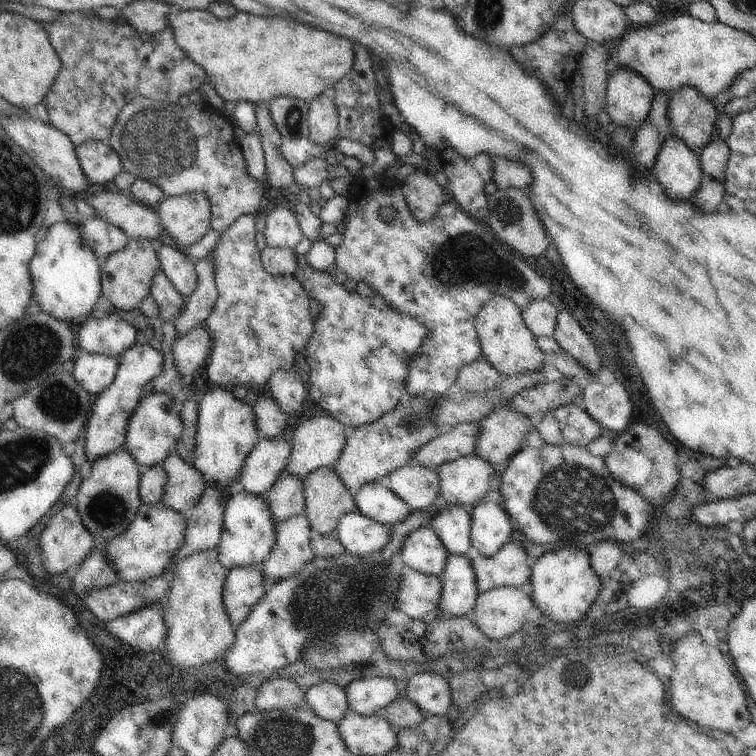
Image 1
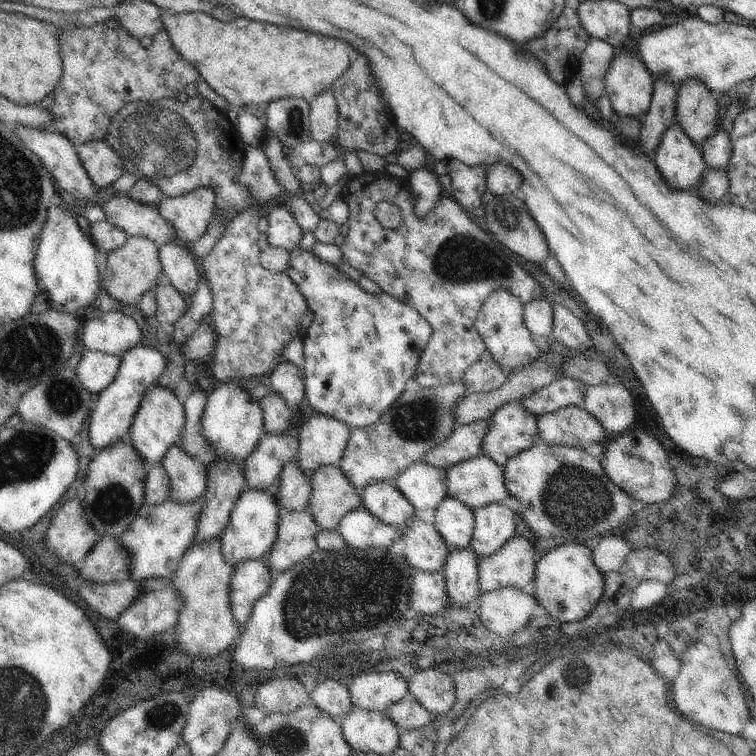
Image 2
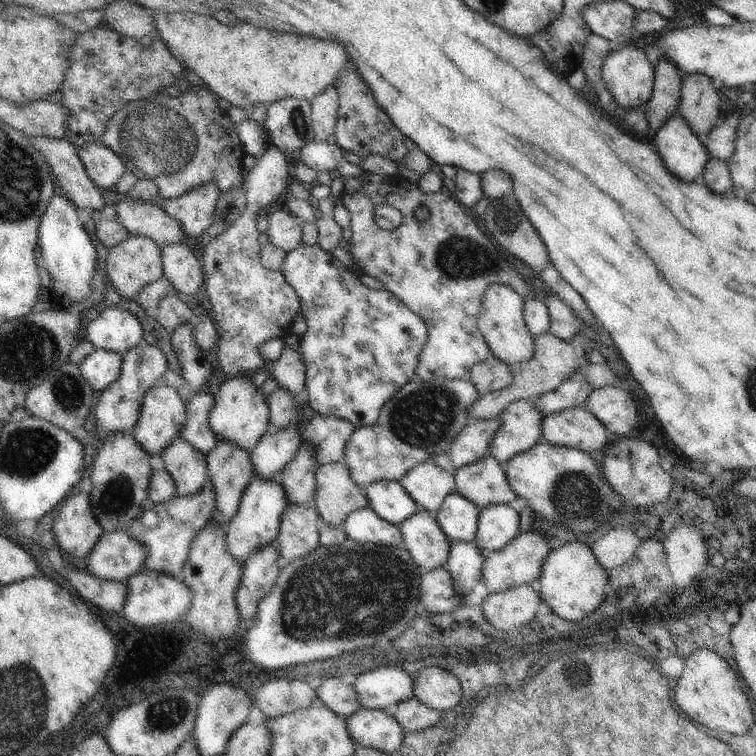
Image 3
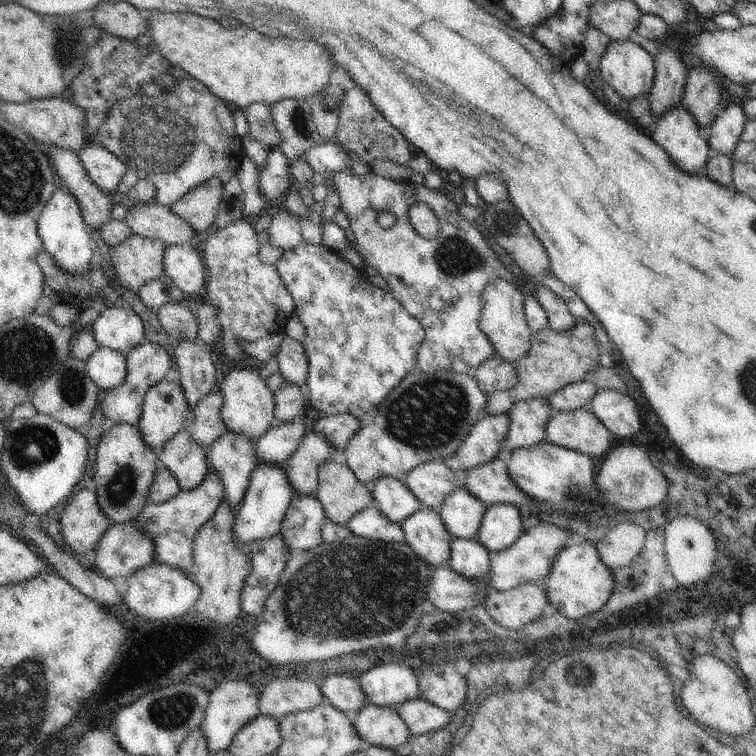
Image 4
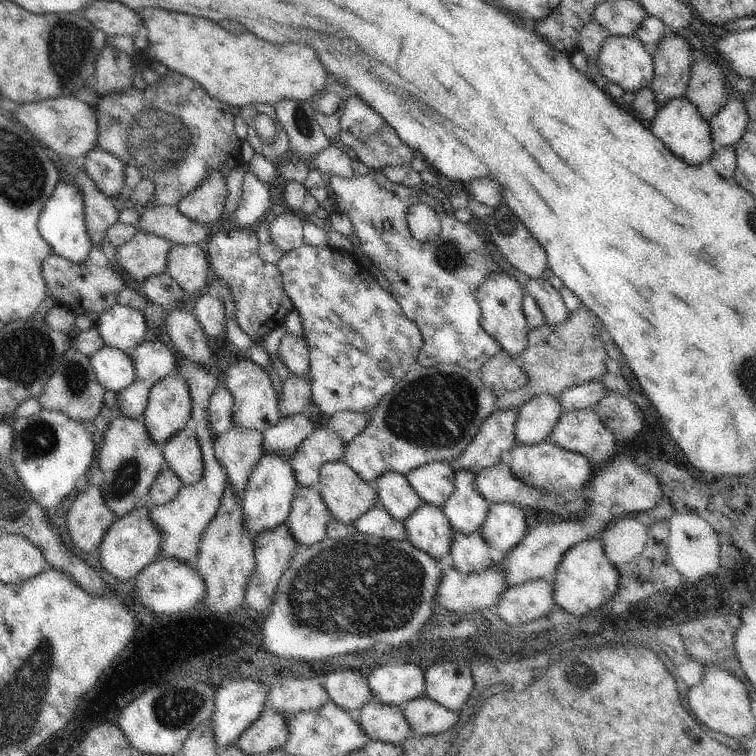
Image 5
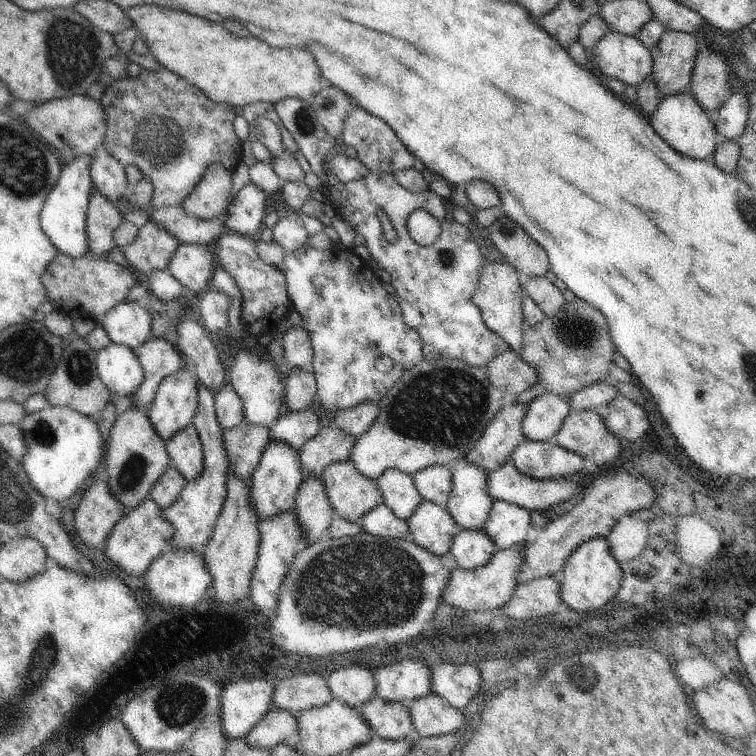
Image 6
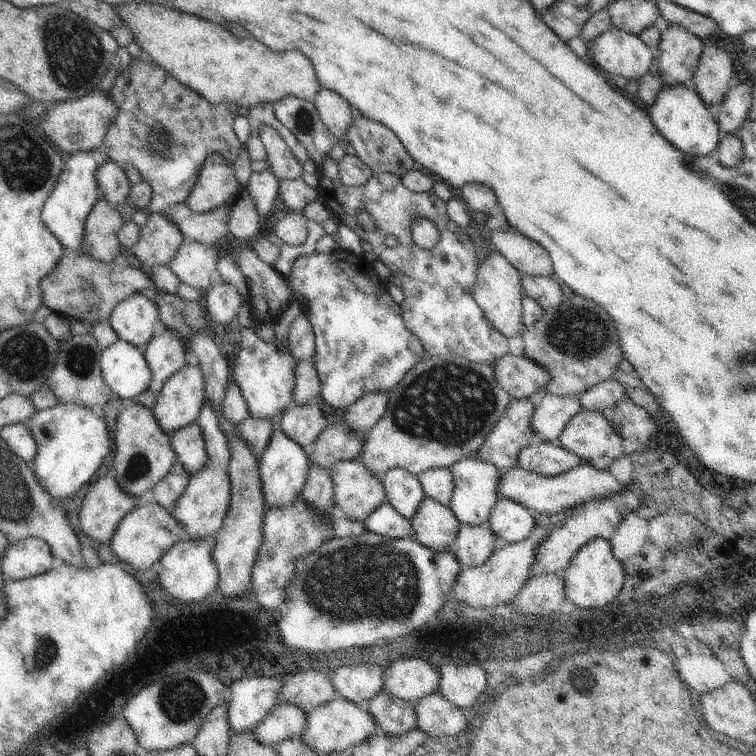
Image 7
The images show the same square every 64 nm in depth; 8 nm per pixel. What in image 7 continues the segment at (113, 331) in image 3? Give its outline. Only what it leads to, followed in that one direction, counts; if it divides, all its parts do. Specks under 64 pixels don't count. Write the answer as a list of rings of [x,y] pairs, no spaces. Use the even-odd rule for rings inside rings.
[[[140,293],[120,302],[108,318],[118,338],[140,350],[156,335],[157,320],[158,304]]]

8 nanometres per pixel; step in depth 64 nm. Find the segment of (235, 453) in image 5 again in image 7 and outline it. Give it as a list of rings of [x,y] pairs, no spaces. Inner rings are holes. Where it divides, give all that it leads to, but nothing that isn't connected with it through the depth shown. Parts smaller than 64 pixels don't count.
[[[250,415],[244,422],[236,425],[236,434],[248,444],[248,448],[254,452],[254,456],[260,460],[265,448],[270,442],[274,425],[278,418],[252,418]]]

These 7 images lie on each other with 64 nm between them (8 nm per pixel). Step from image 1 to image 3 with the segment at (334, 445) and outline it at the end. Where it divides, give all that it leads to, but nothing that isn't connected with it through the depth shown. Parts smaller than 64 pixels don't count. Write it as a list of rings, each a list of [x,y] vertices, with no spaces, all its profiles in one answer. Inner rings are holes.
[[[314,414],[311,419],[304,422],[303,442],[314,446],[318,464],[338,463],[344,456],[346,443],[356,429],[357,426],[350,420]]]

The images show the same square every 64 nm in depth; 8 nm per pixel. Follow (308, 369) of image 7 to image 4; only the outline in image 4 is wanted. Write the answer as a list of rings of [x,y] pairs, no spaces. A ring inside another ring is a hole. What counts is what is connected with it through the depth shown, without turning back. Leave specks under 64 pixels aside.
[[[284,381],[274,393],[275,426],[302,416],[307,402],[306,387]]]

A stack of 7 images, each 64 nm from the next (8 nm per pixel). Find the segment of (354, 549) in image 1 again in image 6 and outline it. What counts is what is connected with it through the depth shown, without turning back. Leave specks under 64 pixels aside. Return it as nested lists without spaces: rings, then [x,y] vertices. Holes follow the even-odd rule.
[[[380,503],[365,514],[361,520],[362,530],[384,538],[402,539],[410,537],[410,528],[406,520],[398,518],[388,506]]]

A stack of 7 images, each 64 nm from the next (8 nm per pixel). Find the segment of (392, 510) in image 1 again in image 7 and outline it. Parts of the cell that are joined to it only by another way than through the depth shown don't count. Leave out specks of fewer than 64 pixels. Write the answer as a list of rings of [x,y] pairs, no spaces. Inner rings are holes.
[[[394,467],[381,476],[381,482],[386,490],[386,501],[396,508],[396,512],[411,520],[426,498],[418,477],[404,468]]]

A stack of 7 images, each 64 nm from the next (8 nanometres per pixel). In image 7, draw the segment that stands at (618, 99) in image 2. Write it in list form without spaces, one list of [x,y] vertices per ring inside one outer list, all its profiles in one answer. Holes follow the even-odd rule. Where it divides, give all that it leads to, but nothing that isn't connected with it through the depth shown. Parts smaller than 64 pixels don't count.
[[[611,27],[598,38],[594,38],[590,46],[594,52],[594,60],[598,66],[602,66],[602,70],[606,70],[614,76],[623,76],[626,80],[641,80],[644,74],[650,70],[653,59],[656,57],[656,53],[649,49],[639,36],[616,27]]]

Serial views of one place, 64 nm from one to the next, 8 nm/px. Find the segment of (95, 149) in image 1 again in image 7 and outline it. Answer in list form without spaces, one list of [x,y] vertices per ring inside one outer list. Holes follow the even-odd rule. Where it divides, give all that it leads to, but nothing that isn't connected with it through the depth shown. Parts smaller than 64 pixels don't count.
[[[112,159],[106,160],[96,174],[98,180],[98,192],[108,204],[117,207],[128,201],[131,184],[121,164]]]

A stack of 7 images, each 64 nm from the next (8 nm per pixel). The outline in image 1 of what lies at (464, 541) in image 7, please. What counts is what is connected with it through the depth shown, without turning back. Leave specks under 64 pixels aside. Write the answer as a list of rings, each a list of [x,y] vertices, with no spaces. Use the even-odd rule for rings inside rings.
[[[449,554],[441,576],[441,610],[436,614],[446,617],[471,614],[479,595],[472,554]]]

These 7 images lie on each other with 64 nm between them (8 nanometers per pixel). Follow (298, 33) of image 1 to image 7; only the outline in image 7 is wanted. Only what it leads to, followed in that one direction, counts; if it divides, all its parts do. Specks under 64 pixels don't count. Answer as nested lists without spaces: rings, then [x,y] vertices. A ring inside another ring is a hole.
[[[126,4],[118,6],[116,12],[122,18],[122,24],[128,27],[133,38],[138,42],[144,54],[148,54],[156,65],[161,66],[174,76],[180,84],[192,88],[212,104],[234,103],[238,106],[253,107],[256,104],[270,104],[282,100],[285,96],[295,96],[302,100],[315,102],[316,95],[321,86],[316,78],[314,66],[308,56],[302,52],[272,52],[268,46],[258,42],[256,38],[234,38],[228,30],[208,20],[202,20],[192,14],[184,14],[172,8],[164,8],[160,4]]]

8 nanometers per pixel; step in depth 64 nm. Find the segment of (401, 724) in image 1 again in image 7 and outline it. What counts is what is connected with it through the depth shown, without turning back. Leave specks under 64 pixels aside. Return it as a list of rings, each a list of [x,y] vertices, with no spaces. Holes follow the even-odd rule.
[[[439,690],[414,704],[417,727],[430,737],[458,734],[464,730],[463,709],[454,706]]]

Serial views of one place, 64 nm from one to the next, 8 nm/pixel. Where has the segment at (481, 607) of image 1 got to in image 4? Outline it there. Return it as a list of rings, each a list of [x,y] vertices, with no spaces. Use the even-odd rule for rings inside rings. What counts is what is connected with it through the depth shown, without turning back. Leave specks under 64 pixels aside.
[[[532,581],[507,591],[489,592],[484,607],[500,626],[518,630],[540,618],[547,604],[546,589]]]

